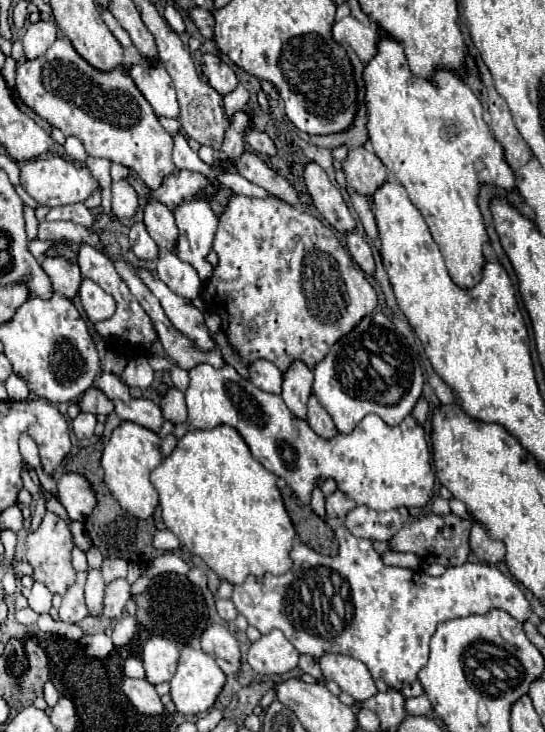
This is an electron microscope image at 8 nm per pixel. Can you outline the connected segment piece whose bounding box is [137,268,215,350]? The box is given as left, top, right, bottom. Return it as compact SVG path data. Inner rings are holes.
M137 268L137 274L141 274L141 280L145 282L145 286L149 286L153 296L161 302L167 318L179 332L183 332L187 338L191 338L199 350L215 348L215 342L205 326L203 312L197 310L191 300L181 298L179 294L173 294L173 290L169 290L169 286L165 286L165 282L157 280L153 276L153 272L147 268Z

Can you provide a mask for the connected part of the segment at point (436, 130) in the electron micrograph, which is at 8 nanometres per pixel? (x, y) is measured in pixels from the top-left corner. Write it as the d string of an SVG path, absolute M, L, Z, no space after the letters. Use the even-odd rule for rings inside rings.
M377 38L377 54L363 68L365 82L365 106L367 106L367 132L381 158L389 176L395 178L407 190L411 202L423 214L429 232L439 246L445 266L453 282L461 288L473 288L481 280L481 268L485 264L483 244L487 242L485 224L477 206L479 184L495 184L505 190L515 188L515 178L511 168L505 164L505 154L501 144L493 138L489 126L483 122L483 106L463 80L451 70L437 70L431 80L415 78L409 72L403 46L389 38Z

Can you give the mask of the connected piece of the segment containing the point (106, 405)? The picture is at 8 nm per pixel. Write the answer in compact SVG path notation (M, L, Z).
M89 388L81 396L79 408L81 408L81 412L91 412L91 414L111 414L113 412L111 400L97 388Z

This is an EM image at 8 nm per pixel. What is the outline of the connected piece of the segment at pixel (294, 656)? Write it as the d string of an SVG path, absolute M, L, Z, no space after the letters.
M271 630L253 642L247 650L247 662L253 672L261 676L285 674L297 666L299 652L281 634L281 630Z

